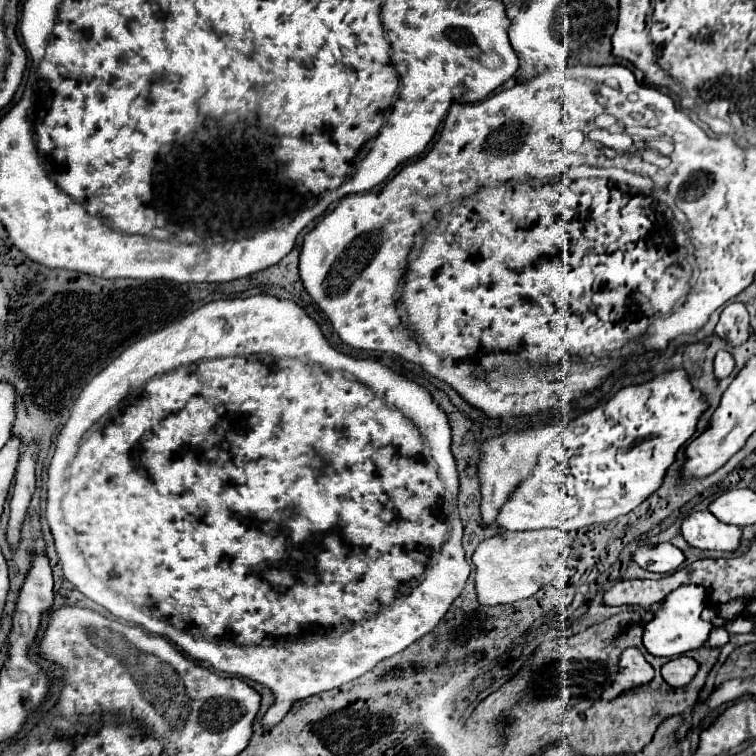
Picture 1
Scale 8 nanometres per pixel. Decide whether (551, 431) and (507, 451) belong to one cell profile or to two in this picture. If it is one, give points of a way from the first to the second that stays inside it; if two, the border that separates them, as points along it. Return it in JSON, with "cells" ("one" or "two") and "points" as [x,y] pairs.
{"cells":"one","points":[[524,443]]}

